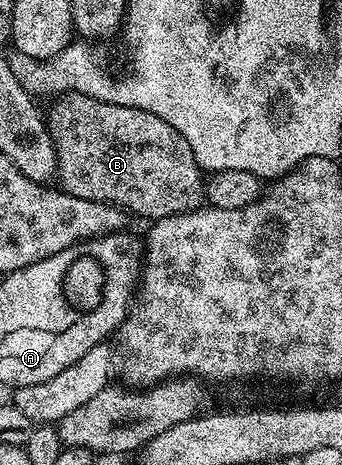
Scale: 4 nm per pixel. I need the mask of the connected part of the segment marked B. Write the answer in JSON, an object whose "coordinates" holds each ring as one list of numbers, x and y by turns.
{"coordinates":[[71,90,60,95,54,101,56,104,52,106,51,113,46,113,47,129,51,132,56,150,58,187,73,198,104,200,106,204,115,204,132,217,144,216,147,222,204,207,205,176,185,138,181,138,181,134,177,134,169,122,157,118,157,114,104,100]]}

